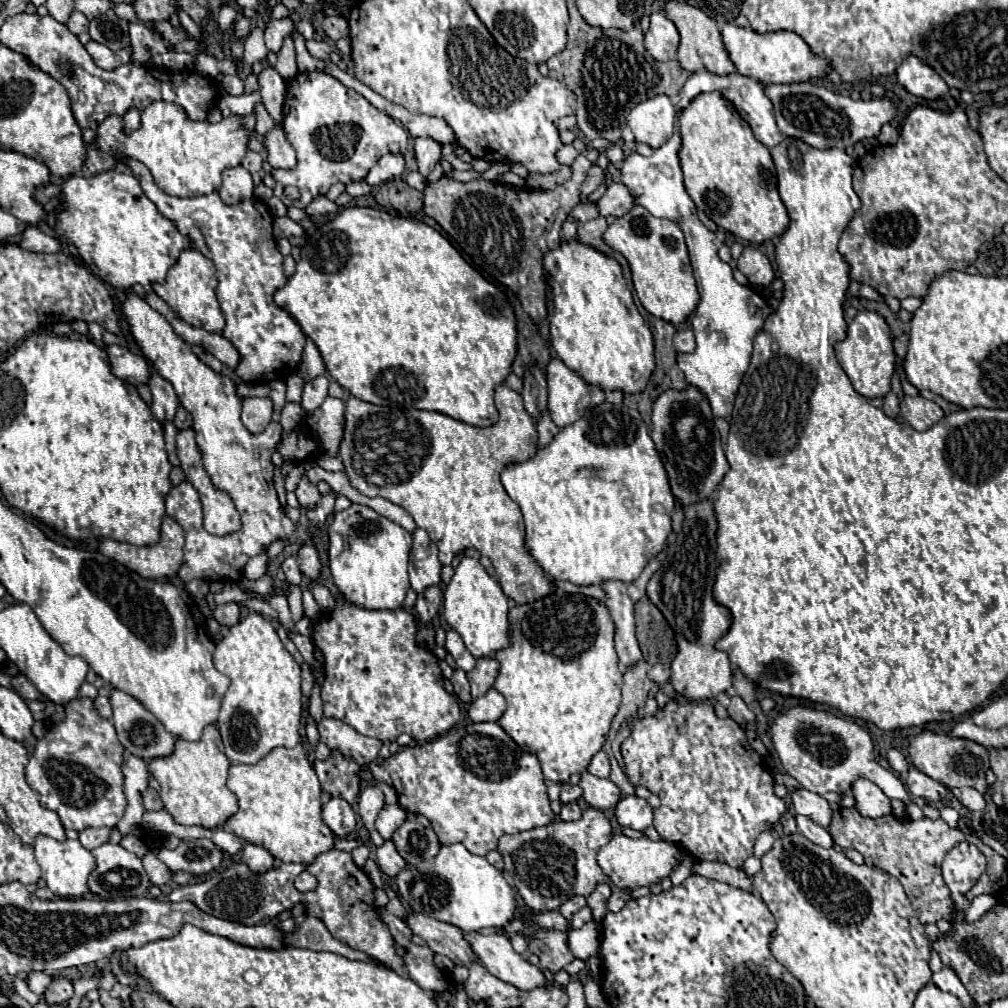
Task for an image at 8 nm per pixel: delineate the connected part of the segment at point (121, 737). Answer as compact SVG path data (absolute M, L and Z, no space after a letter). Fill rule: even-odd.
M112 689L110 693L110 703L112 703L112 721L114 721L114 729L118 733L118 741L124 745L124 749L128 749L132 755L150 761L150 759L158 759L164 755L172 755L174 751L174 737L164 729L164 725L134 697Z

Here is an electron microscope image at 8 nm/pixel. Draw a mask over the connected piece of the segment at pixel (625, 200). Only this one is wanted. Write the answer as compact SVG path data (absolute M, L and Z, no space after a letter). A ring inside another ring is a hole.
M614 181L608 183L606 193L596 201L596 207L602 217L622 217L630 211L632 205L634 199L628 193L628 189L622 183L614 183Z

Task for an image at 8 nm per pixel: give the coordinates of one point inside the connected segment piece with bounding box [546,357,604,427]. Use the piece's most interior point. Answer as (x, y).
(569, 395)

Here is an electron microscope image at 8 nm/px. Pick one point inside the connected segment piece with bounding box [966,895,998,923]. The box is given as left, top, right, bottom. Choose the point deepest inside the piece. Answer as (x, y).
(979, 906)

